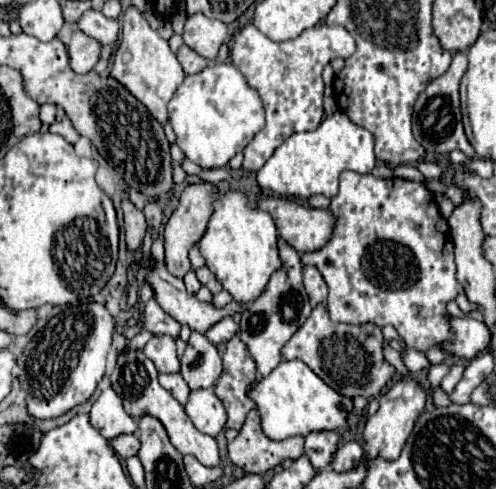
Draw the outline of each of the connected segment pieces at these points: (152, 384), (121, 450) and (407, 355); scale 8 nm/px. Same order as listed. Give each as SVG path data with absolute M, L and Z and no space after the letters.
M122 348L116 358L114 370L108 378L110 378L114 392L118 392L118 396L122 398L122 402L132 418L142 416L142 412L150 412L152 416L158 416L158 420L162 420L162 424L170 436L170 442L174 444L174 448L178 448L178 452L196 456L198 462L202 462L204 466L218 466L220 464L220 452L218 452L216 440L212 436L200 432L192 424L192 420L186 416L184 406L178 400L174 400L174 396L170 396L170 392L166 392L158 384L158 372L156 372L154 364L140 350L128 352L126 348Z
M120 434L120 436L112 438L112 440L108 440L108 444L124 460L138 454L138 438L134 434Z
M406 348L404 352L404 364L410 372L420 372L428 366L428 360L426 360L426 354L420 352L420 350L414 350L414 348Z

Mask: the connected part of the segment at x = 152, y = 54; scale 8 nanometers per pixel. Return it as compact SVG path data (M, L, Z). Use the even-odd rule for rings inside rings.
M130 6L122 18L122 40L118 44L114 64L112 64L112 78L116 78L122 86L126 86L146 108L148 112L160 122L168 122L168 102L176 88L184 80L182 66L176 60L176 54L170 50L168 42L160 38L156 30L150 28L146 18L136 6Z

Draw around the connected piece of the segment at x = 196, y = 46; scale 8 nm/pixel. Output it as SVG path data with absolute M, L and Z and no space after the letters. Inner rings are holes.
M202 12L188 16L184 24L184 42L192 50L196 50L206 60L214 60L220 46L228 36L228 26L220 20L208 18Z

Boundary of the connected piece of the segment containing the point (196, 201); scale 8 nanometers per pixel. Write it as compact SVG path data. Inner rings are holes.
M192 184L188 186L182 196L180 202L176 206L176 210L172 212L170 220L164 226L164 264L168 268L170 274L174 274L176 278L184 278L184 274L190 270L190 260L188 260L188 250L202 238L202 232L206 232L206 220L210 220L210 208L214 202L214 186L212 184Z

